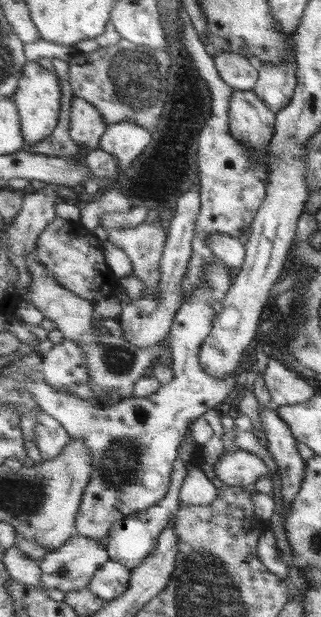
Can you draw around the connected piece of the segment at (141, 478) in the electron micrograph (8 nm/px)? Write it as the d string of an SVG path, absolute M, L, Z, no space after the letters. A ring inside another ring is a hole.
M215 258L214 262L206 269L206 282L192 291L192 296L183 302L182 307L177 312L171 332L164 341L171 347L174 377L171 382L161 385L159 392L147 397L133 396L100 405L100 403L96 403L95 398L83 399L76 393L55 390L53 386L45 382L39 369L35 374L27 374L23 387L36 397L41 411L56 417L65 426L65 429L68 429L73 440L85 443L85 447L91 451L94 471L92 472L92 480L85 488L80 511L76 517L76 533L78 535L105 540L116 521L160 503L168 495L174 464L179 462L181 444L189 437L191 423L197 417L205 415L209 409L223 408L223 401L235 389L239 373L233 377L221 378L221 380L213 378L205 372L199 357L203 341L213 330L213 320L219 313L220 306L228 291L232 288L229 268L222 259Z

